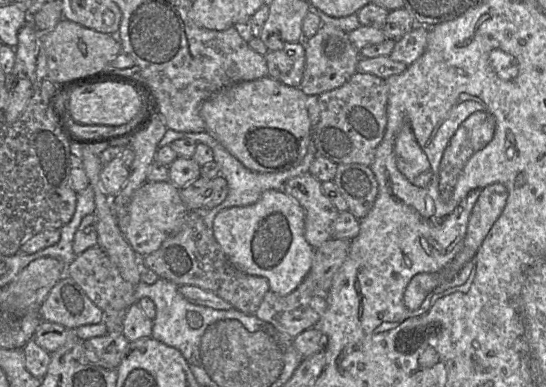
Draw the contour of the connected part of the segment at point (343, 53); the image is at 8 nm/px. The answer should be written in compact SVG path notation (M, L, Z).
M322 24L317 33L303 40L305 47L305 67L299 88L306 95L320 95L345 84L357 72L360 55L350 42L348 34L330 24Z

